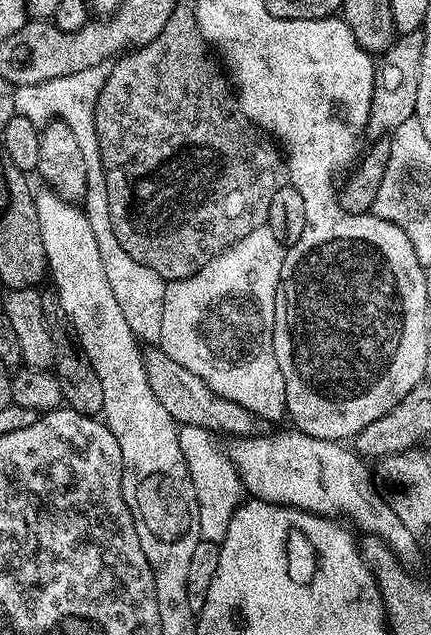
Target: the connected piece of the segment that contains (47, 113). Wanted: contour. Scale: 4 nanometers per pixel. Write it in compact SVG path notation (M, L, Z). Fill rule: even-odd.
M98 64L81 70L80 73L53 78L52 81L40 82L34 86L17 86L17 114L30 119L35 125L43 126L53 119L67 123L76 135L77 143L82 149L87 173L102 173L102 158L99 153L99 141L95 136L95 101L99 99L100 89L107 79L109 66Z

